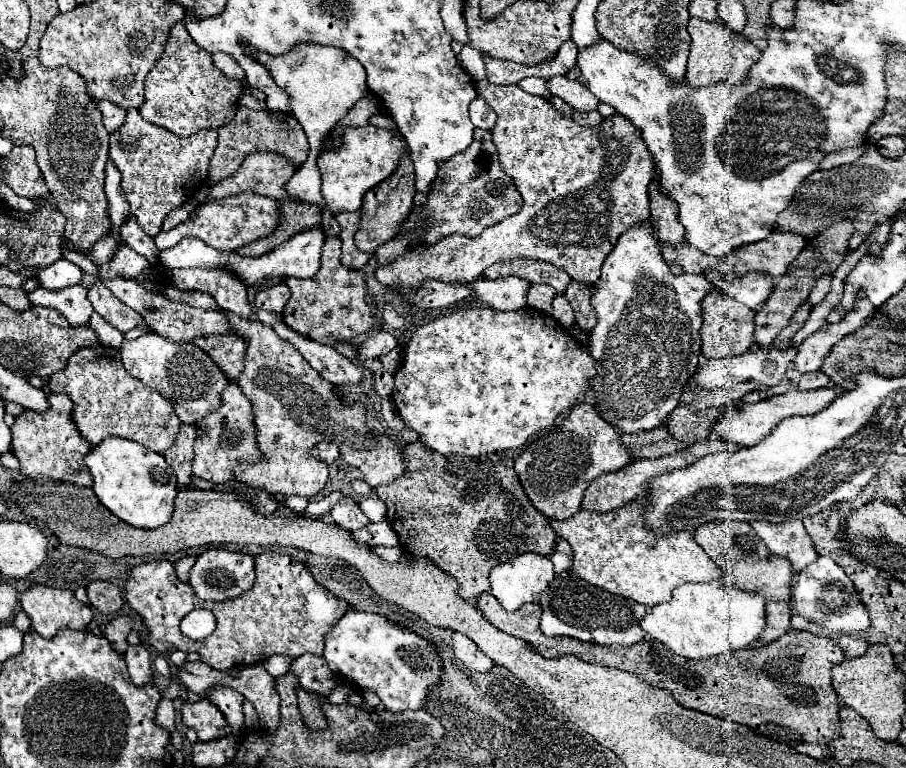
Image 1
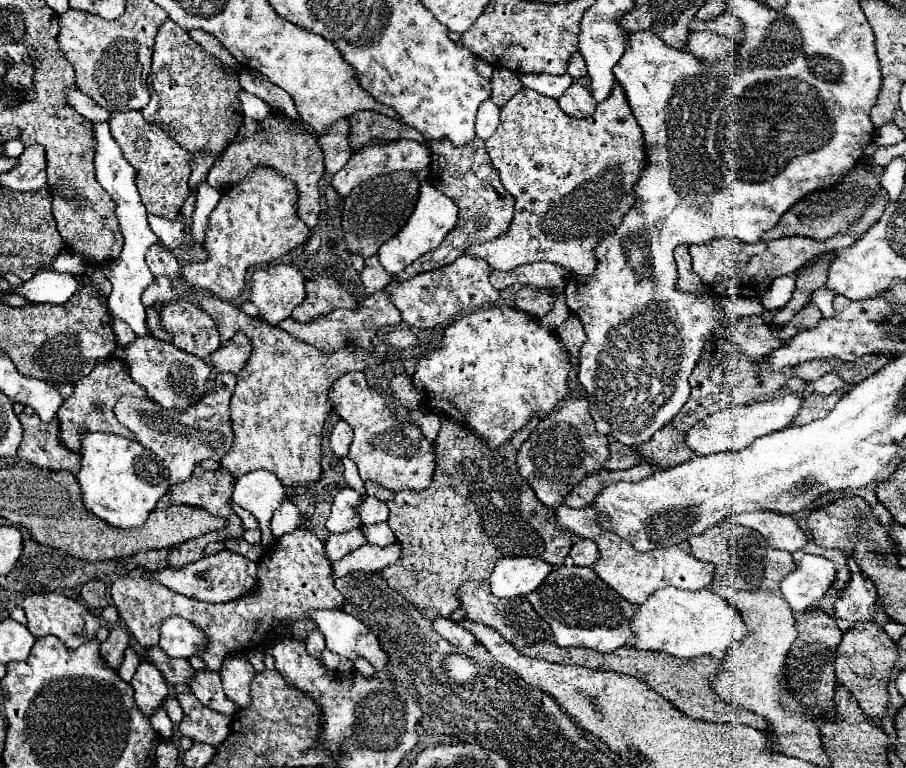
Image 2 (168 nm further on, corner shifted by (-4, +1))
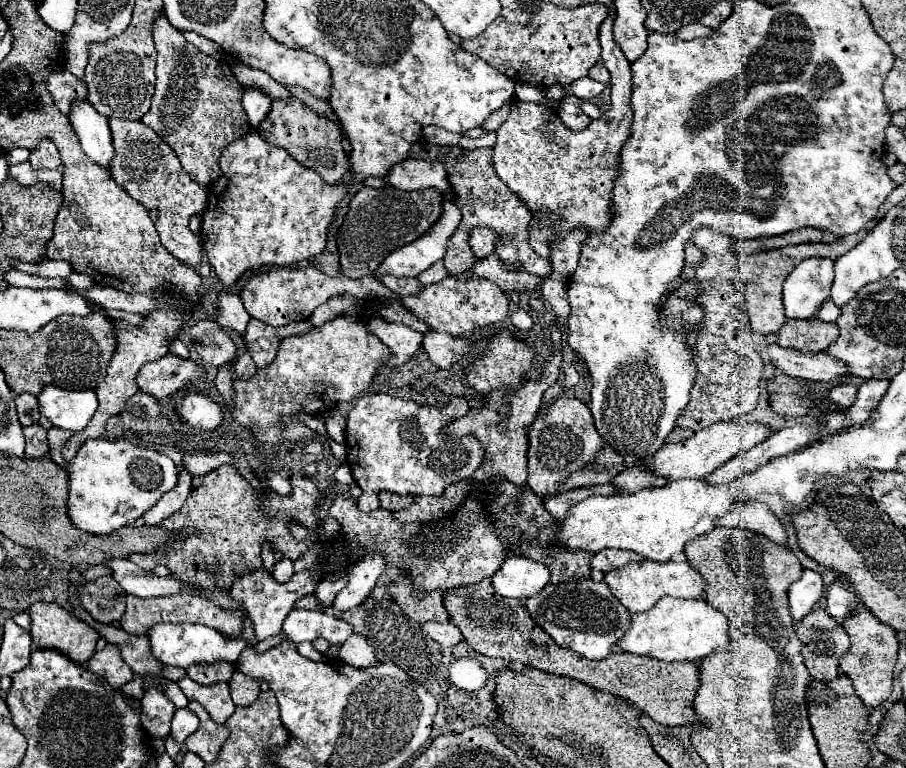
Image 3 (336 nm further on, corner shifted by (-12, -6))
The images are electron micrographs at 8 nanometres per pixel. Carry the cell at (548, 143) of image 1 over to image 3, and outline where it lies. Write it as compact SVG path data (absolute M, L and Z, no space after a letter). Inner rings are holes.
M610 5L608 17L600 25L600 45L602 45L602 63L610 71L610 105L600 115L600 119L594 119L588 129L584 131L568 131L564 123L560 123L560 117L554 109L542 105L542 103L530 103L530 101L514 101L510 109L510 117L502 123L502 127L496 131L498 139L494 145L494 169L498 177L510 187L512 193L516 193L520 199L524 199L526 207L532 213L538 213L546 217L548 213L558 217L558 223L554 227L554 235L548 241L552 247L558 237L568 235L576 227L584 227L586 233L592 231L606 231L608 223L612 223L612 189L616 183L616 171L620 169L620 151L622 145L628 141L628 131L632 131L632 107L630 107L630 93L632 93L632 71L630 63L616 47L612 39L612 19L614 9Z

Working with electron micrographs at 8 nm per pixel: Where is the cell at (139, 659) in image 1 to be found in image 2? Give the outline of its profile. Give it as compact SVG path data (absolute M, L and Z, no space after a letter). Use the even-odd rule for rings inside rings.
M140 662L130 684L134 688L136 706L148 718L156 712L156 708L162 706L164 698L168 696L168 684L160 676L160 672L156 672L156 668L152 668L152 664Z

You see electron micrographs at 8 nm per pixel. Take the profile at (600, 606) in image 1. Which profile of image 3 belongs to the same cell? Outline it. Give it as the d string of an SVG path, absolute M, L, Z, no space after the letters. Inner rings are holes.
M580 579L564 581L560 585L548 583L544 591L526 599L526 609L532 619L560 645L580 653L586 659L604 659L616 649L616 641L624 637L624 631L630 627L630 611L614 599L604 581Z

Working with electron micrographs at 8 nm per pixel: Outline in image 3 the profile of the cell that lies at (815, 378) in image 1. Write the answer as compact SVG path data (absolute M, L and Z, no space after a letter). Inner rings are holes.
M836 385L836 387L830 389L828 399L830 399L832 403L836 403L838 407L846 409L846 407L850 407L850 405L854 403L856 391L858 391L858 387L854 387L854 385Z

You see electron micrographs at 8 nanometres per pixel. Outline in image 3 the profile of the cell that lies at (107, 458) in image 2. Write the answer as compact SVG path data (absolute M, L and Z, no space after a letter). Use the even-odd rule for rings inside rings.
M88 439L70 461L68 467L68 513L74 527L94 533L110 535L140 519L158 499L176 487L178 469L174 461L154 449L136 447L124 439Z

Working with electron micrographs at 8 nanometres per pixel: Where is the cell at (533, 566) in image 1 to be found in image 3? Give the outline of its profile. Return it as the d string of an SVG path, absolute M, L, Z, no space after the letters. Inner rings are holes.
M508 557L492 575L492 585L502 597L528 599L544 589L550 581L550 571L526 557Z

